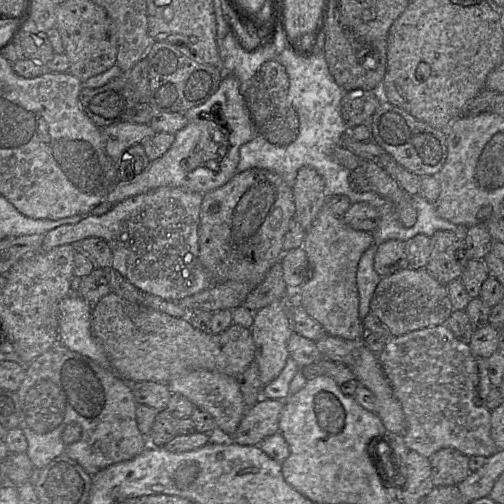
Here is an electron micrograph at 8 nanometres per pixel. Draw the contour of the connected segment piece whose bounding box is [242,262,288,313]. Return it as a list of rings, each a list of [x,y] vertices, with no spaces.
[[[276,262],[267,272],[263,282],[248,293],[242,305],[254,313],[275,301],[284,299],[287,292],[281,264]]]

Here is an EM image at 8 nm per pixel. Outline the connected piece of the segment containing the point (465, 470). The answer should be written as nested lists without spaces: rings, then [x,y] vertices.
[[[453,448],[437,451],[429,461],[435,487],[458,485],[471,473],[469,457]]]

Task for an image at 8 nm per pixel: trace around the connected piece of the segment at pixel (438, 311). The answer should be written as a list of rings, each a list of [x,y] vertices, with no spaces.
[[[426,268],[399,269],[389,276],[380,277],[380,281],[370,300],[370,312],[389,330],[392,337],[443,325],[453,311],[454,309],[448,296],[446,285],[439,283]]]

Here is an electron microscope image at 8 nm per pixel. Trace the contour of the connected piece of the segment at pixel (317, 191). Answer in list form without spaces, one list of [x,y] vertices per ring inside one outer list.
[[[312,167],[299,169],[292,187],[295,203],[294,219],[307,231],[324,206],[325,183]]]

